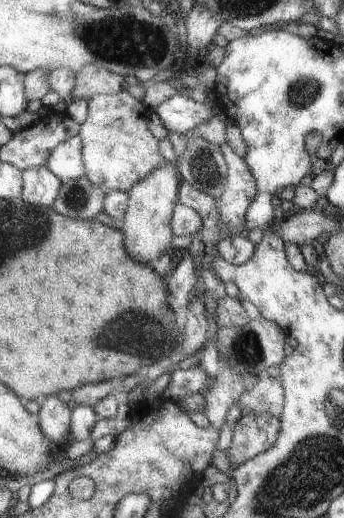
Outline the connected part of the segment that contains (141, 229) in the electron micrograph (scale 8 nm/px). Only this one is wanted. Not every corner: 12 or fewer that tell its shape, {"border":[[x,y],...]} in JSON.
{"border":[[165,160],[133,183],[125,251],[154,261],[171,251],[180,184]]}

